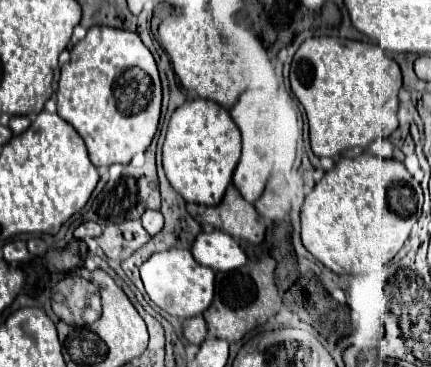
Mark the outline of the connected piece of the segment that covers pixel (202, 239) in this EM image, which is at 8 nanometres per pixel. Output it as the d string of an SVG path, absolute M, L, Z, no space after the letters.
M224 231L200 233L192 245L192 255L198 263L214 271L234 271L246 263L246 255L240 245Z

